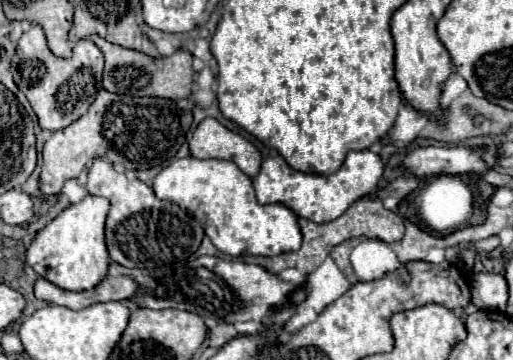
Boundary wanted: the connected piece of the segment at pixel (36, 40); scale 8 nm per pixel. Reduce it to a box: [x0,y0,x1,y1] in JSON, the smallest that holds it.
[16,25,104,131]

